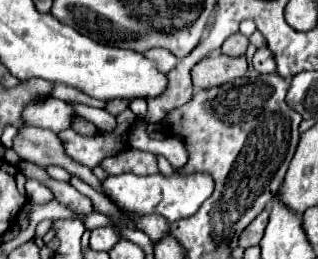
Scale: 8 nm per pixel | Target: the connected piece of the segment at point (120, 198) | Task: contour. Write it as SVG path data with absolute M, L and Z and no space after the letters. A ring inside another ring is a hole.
M173 172L171 176L153 174L153 176L135 176L135 174L123 174L123 176L109 176L103 180L103 188L107 190L109 198L115 198L115 204L127 212L137 210L161 210L161 212L141 212L141 214L159 214L169 224L175 220L183 220L193 216L201 204L213 194L215 182L211 174L207 172L193 172L193 174L179 174Z

